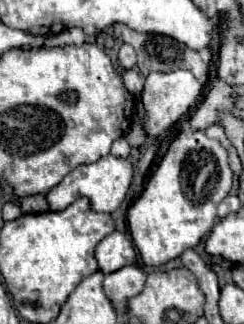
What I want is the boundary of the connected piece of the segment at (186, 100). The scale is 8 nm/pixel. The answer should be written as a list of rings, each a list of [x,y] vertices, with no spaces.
[[[173,71],[173,73],[151,73],[145,79],[143,89],[143,107],[145,107],[145,119],[143,119],[143,131],[149,137],[159,137],[161,133],[169,131],[197,101],[201,95],[201,83],[193,77],[189,71]]]

